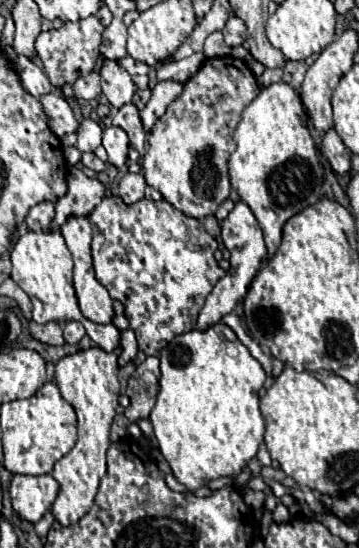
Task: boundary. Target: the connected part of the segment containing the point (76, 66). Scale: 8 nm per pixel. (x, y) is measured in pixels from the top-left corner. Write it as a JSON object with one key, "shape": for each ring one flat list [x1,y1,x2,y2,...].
{"shape":[[89,16,79,22,65,22,61,28,53,28,47,32,41,32,35,40,35,50,37,56,43,62,43,70,49,78,49,82,55,88,61,88,65,84,75,84,75,80,83,74,89,74,95,64,99,54,99,44,101,44,101,34,103,34,103,24,97,20,97,16]]}

